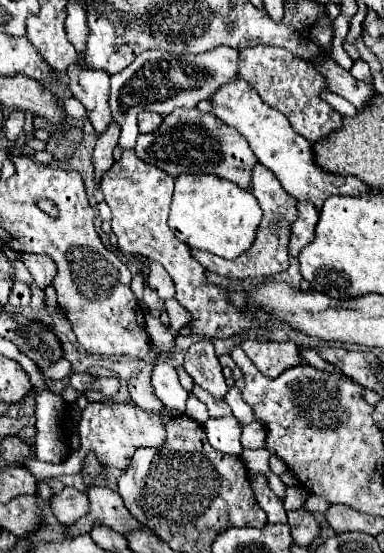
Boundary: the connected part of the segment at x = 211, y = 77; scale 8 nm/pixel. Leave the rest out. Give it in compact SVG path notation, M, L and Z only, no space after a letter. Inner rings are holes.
M218 46L202 54L170 54L162 50L142 52L122 72L110 76L110 112L120 126L118 148L134 148L139 133L137 116L140 110L154 110L162 116L174 108L196 108L200 100L212 98L224 84L238 78L238 50Z

